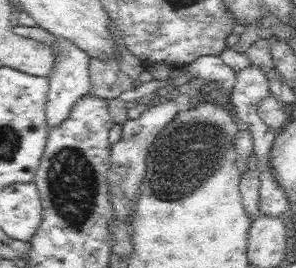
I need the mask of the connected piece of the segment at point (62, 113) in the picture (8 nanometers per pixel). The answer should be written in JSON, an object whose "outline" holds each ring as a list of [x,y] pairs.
{"outline":[[[58,37],[56,44],[51,46],[51,48],[54,51],[56,62],[54,62],[54,67],[52,67],[52,74],[47,77],[49,90],[45,104],[45,115],[48,130],[66,120],[76,101],[80,100],[82,96],[89,94],[91,88],[88,67],[92,59],[89,55],[84,50],[79,50],[73,42],[62,37]]]}

